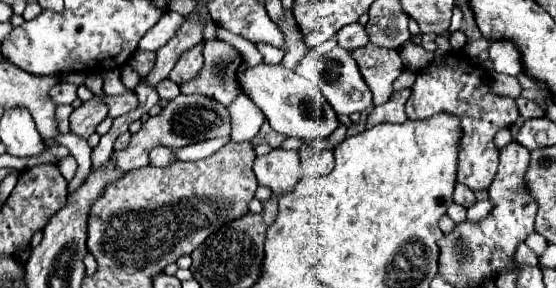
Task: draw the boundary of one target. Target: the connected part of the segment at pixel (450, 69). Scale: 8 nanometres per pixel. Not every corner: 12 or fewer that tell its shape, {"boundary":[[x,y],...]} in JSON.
{"boundary":[[450,52],[422,68],[408,120],[456,114],[456,170],[470,190],[496,176],[494,136],[518,120],[514,98]]}

